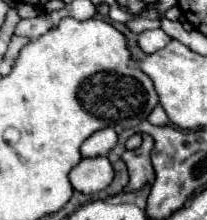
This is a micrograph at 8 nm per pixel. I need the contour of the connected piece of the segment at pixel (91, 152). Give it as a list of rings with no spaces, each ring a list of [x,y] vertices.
[[[101,128],[83,142],[81,156],[83,158],[107,156],[107,152],[115,148],[115,144],[117,144],[117,132],[113,128]]]

